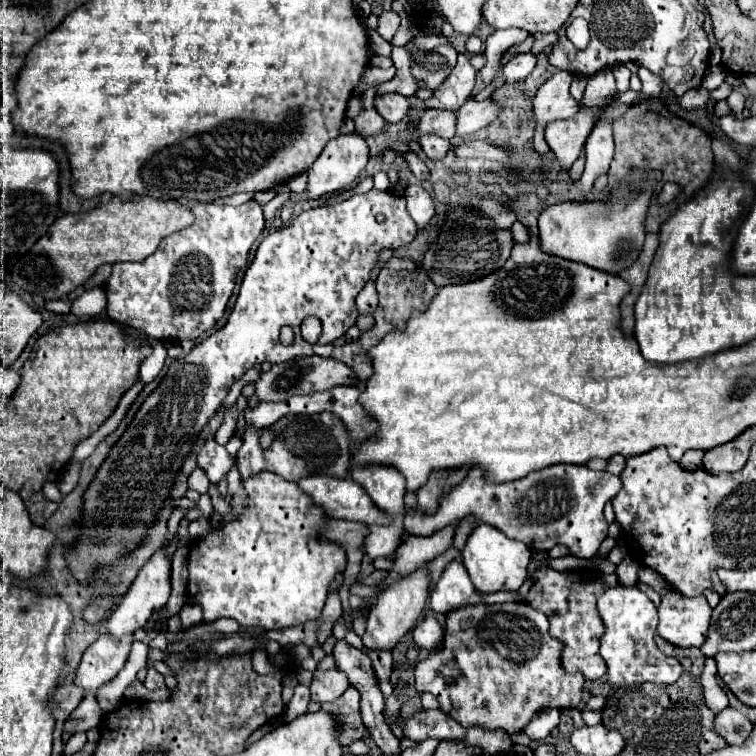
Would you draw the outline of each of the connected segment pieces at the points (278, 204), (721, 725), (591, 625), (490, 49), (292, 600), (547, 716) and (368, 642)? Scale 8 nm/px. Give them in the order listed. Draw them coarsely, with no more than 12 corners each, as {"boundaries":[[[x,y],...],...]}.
{"boundaries":[[[292,192],[278,194],[264,206],[264,218],[274,220]],[[728,706],[714,728],[728,744],[748,738],[752,722]],[[538,566],[526,602],[562,640],[562,666],[606,674],[596,600],[618,584],[598,570]],[[496,30],[486,42],[482,80],[490,86],[500,56],[528,38],[526,30]],[[270,472],[190,546],[208,620],[316,620],[346,550]],[[542,710],[524,726],[532,740],[544,740],[560,722],[558,710]],[[420,566],[386,584],[368,612],[368,650],[394,648],[414,628],[430,588]]]}

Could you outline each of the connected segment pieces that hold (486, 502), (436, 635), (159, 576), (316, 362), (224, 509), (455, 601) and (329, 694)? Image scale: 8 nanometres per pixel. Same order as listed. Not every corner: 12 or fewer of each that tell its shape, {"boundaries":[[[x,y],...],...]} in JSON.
{"boundaries":[[[554,464],[502,484],[470,468],[434,514],[404,530],[472,516],[530,550],[592,558],[608,536],[618,476]],[[434,616],[414,628],[414,642],[424,650],[442,644],[444,632]],[[184,508],[168,520],[164,546],[140,568],[104,632],[122,638],[142,628],[170,598],[168,544]],[[310,356],[260,372],[254,394],[282,402],[356,382],[334,358]],[[210,484],[208,494],[216,514],[228,514],[230,502],[220,496],[216,484]],[[460,560],[450,562],[430,594],[438,614],[466,606],[474,594]],[[332,654],[318,662],[310,686],[314,702],[334,702],[348,688],[348,676]]]}

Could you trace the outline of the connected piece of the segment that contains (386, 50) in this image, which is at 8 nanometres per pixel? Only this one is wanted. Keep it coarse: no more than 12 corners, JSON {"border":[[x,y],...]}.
{"border":[[366,26],[370,48],[390,58],[392,46]]}

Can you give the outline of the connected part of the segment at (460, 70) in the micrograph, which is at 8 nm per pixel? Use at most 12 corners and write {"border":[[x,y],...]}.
{"border":[[464,54],[424,102],[456,112],[472,94],[476,70]]}

